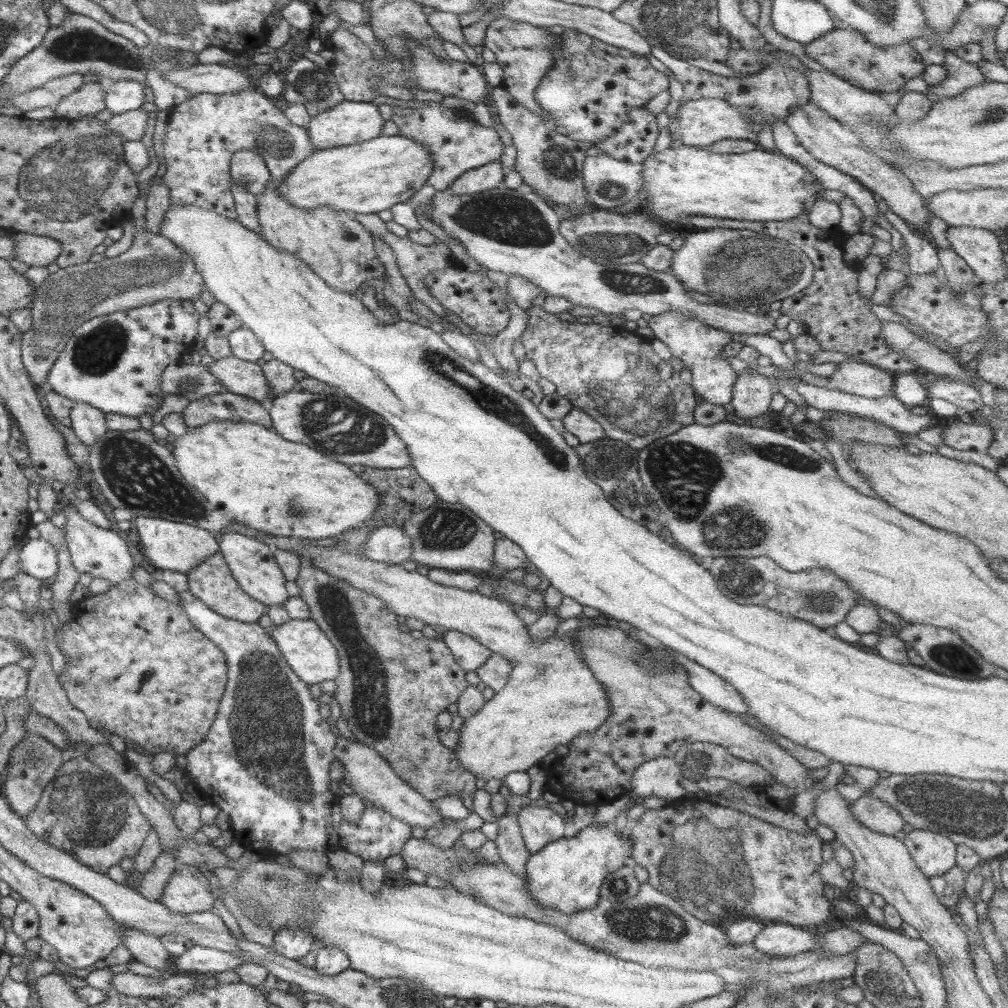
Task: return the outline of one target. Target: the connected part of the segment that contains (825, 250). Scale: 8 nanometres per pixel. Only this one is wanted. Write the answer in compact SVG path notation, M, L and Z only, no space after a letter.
M810 205L801 212L800 216L791 218L790 220L770 221L770 222L746 222L746 220L726 220L726 218L708 218L707 216L690 215L690 224L694 224L696 228L748 228L754 232L764 232L764 234L774 236L774 238L782 239L796 246L799 246L809 256L810 262L814 266L813 281L808 288L782 299L782 306L779 309L782 314L786 314L792 320L799 320L808 327L808 334L813 336L820 344L822 350L833 350L848 354L850 360L868 363L875 367L881 368L892 375L898 373L898 357L893 350L884 342L881 336L881 322L869 307L873 302L867 296L861 296L857 291L859 272L853 264L844 261L843 250L841 249L844 241L849 238L846 232L843 232L838 226L830 229L818 229L808 220Z

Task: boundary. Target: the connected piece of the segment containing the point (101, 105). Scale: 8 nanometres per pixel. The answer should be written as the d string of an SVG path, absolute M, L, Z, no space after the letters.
M84 82L72 94L65 96L54 108L56 117L62 119L81 119L91 117L105 109L105 90L102 83Z

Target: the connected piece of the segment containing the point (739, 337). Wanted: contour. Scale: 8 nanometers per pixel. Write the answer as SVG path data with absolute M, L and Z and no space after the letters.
M731 334L734 341L742 341L745 345L752 346L762 356L768 356L772 364L784 369L796 369L797 360L788 358L788 355L783 351L783 346L780 341L769 335L760 334Z

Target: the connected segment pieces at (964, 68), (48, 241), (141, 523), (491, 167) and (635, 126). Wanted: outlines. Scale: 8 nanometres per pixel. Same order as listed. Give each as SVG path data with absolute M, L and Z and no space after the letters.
M952 51L946 54L945 64L948 66L947 78L936 86L930 85L929 92L927 92L927 97L933 103L941 98L958 96L971 86L990 81L982 75L976 63L965 62Z
M17 233L14 259L24 262L28 268L32 266L47 267L60 256L61 244L50 237L34 234Z
M135 517L132 523L132 526L136 527L136 532L140 535L144 555L160 570L175 570L187 574L203 560L219 551L217 538L210 532L196 526L149 517Z
M501 161L485 164L461 174L448 190L456 196L476 194L498 187L504 180Z
M640 106L630 110L626 123L614 133L614 137L606 137L586 146L600 148L606 155L622 162L642 163L653 153L658 136L657 116L652 115L645 106Z

